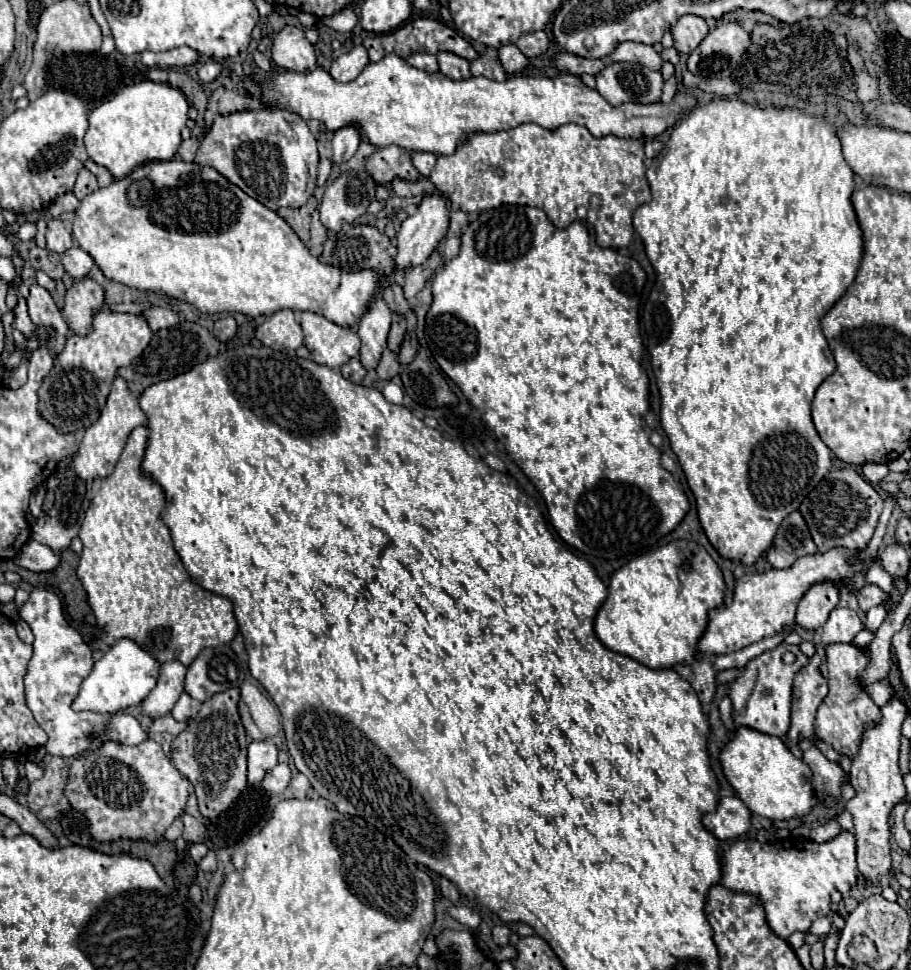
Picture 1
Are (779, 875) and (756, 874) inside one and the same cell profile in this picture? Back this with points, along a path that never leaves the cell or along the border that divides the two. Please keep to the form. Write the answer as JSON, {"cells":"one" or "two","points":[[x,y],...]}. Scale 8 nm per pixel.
{"cells":"one","points":[[768,869]]}

